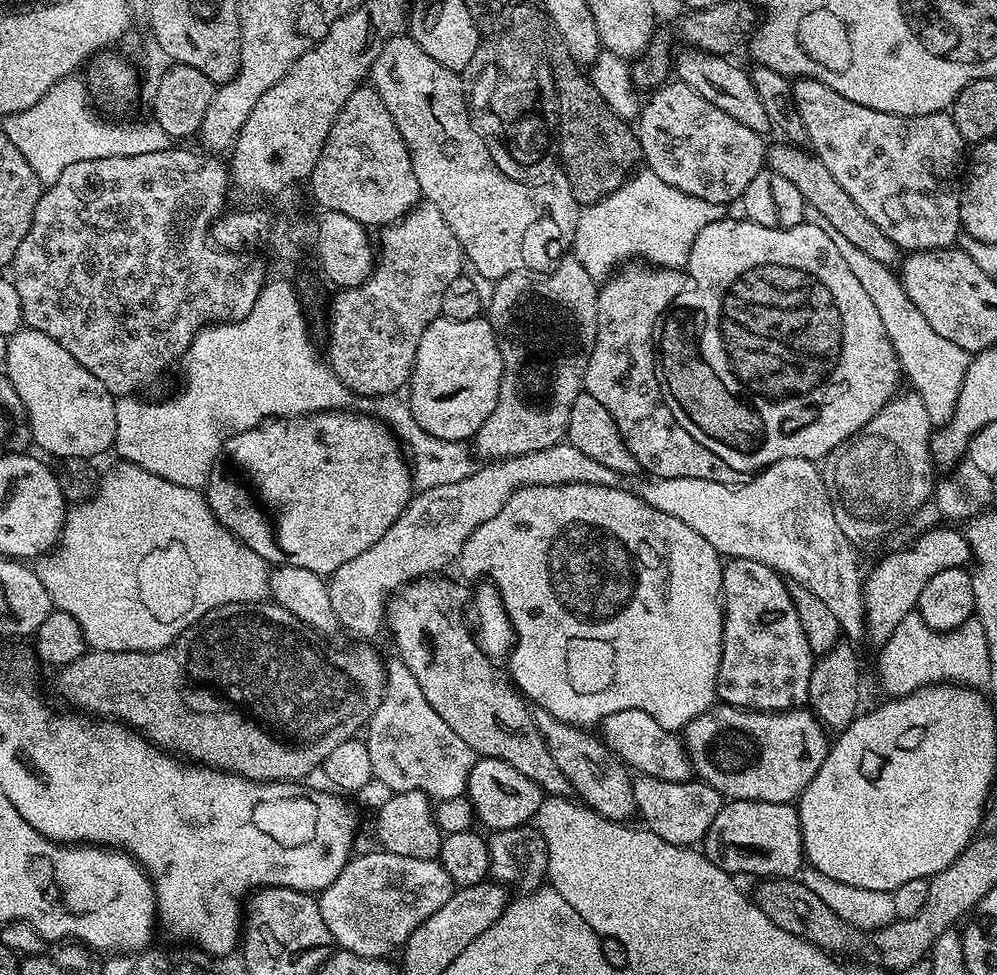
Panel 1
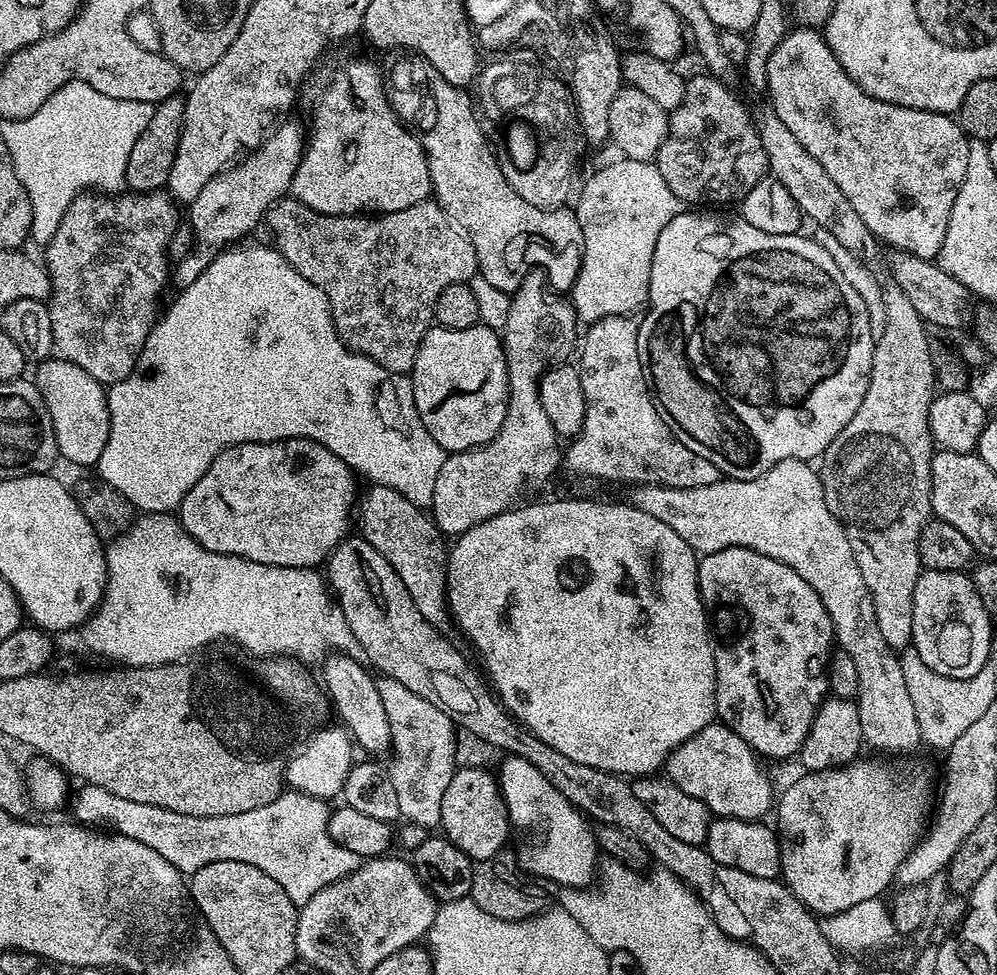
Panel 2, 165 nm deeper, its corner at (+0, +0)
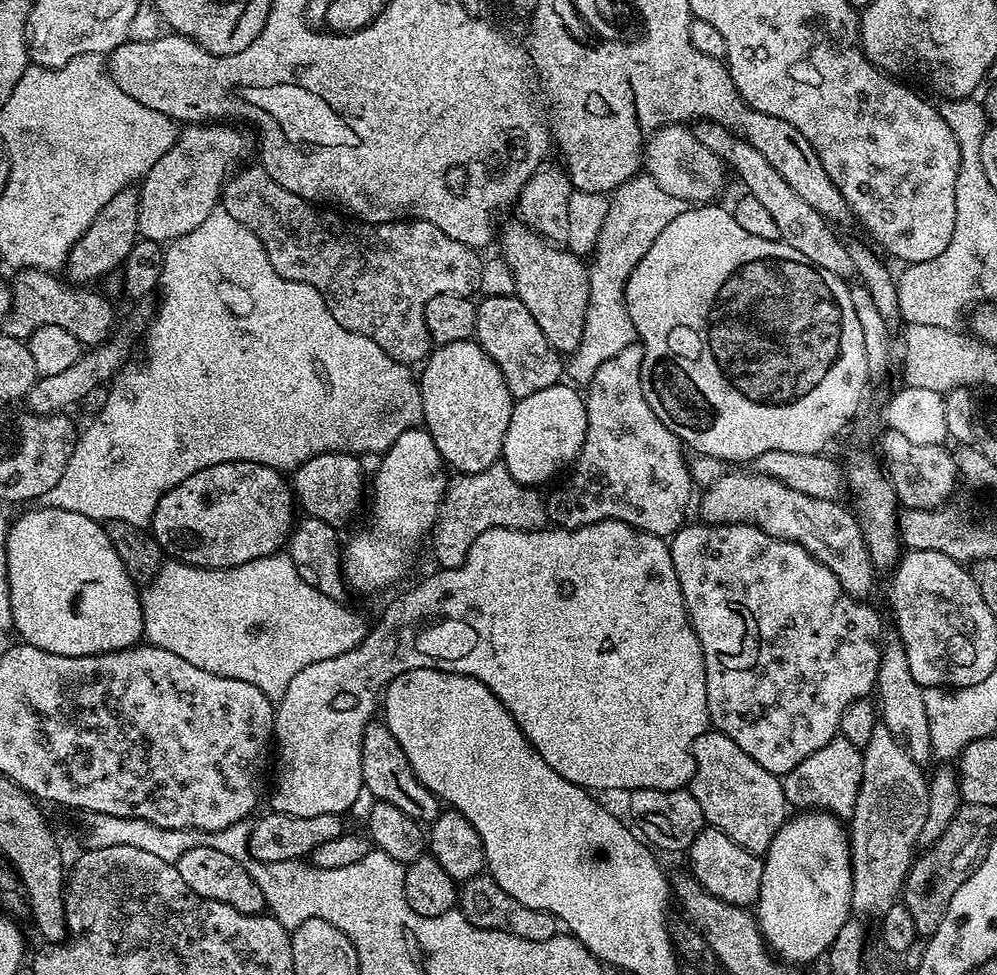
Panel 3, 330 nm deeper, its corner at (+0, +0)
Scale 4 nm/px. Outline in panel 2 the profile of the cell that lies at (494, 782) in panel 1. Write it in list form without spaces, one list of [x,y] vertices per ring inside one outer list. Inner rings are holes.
[[[457,767],[450,784],[442,795],[441,820],[438,825],[439,831],[445,840],[454,842],[462,854],[466,854],[473,860],[479,862],[486,858],[494,858],[509,843],[510,829],[508,826],[508,808],[504,805],[504,795],[500,793],[500,786],[495,775],[492,776],[484,768]]]

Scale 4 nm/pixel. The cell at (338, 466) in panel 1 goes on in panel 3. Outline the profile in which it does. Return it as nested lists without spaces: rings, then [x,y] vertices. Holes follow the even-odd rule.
[[[222,462],[198,474],[190,474],[186,482],[178,482],[160,499],[152,515],[150,531],[165,557],[196,568],[233,568],[254,558],[266,558],[287,545],[294,527],[294,493],[285,473],[258,462]]]

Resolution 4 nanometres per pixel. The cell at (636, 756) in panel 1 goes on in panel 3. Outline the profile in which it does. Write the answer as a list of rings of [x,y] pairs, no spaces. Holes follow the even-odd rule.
[[[715,730],[703,732],[694,742],[692,753],[696,769],[690,791],[698,806],[702,806],[705,821],[734,838],[747,852],[767,852],[774,834],[778,834],[790,812],[781,777],[758,766],[738,742]]]

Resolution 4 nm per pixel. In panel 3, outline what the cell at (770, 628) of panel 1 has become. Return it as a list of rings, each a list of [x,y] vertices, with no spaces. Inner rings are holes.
[[[688,522],[681,526],[675,536],[671,537],[670,547],[688,618],[692,622],[692,629],[696,631],[696,637],[704,655],[708,719],[715,731],[726,734],[731,740],[738,742],[738,746],[742,746],[742,750],[746,750],[746,754],[750,754],[750,758],[754,758],[758,766],[782,778],[787,772],[794,770],[798,762],[806,762],[806,758],[810,758],[814,750],[822,750],[826,742],[835,738],[840,730],[842,710],[846,710],[850,702],[863,700],[873,695],[882,647],[880,616],[870,605],[864,604],[868,602],[849,594],[842,586],[842,582],[838,582],[838,578],[834,578],[834,574],[826,566],[822,566],[822,562],[815,560],[795,540],[779,540],[766,534],[754,524],[699,523]]]

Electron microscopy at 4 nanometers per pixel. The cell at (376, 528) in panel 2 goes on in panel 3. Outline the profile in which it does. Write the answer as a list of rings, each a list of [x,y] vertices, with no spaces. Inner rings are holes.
[[[323,452],[311,456],[294,469],[290,476],[290,487],[294,500],[305,509],[307,515],[333,526],[341,526],[356,516],[360,503],[366,500],[366,476],[360,465],[361,457],[351,452]]]

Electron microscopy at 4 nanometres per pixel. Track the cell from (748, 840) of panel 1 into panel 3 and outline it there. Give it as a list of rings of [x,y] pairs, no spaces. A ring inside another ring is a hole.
[[[705,826],[694,838],[694,842],[686,850],[691,875],[714,898],[727,904],[736,904],[739,908],[755,905],[760,896],[762,886],[763,859],[755,852],[747,852],[734,838],[722,834],[722,830]]]

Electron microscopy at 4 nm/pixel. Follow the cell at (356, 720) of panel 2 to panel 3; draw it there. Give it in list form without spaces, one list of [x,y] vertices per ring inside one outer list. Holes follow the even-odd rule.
[[[380,718],[373,719],[362,734],[362,778],[367,795],[372,795],[373,801],[398,806],[402,814],[419,820],[424,826],[431,825],[440,817],[441,801],[426,786],[422,786],[422,782],[418,782],[406,754],[402,754],[402,746],[398,746],[398,738],[390,734],[388,725]]]

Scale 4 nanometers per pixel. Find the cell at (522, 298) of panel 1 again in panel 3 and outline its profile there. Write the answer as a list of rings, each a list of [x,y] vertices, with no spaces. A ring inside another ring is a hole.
[[[497,462],[481,472],[462,472],[453,475],[444,492],[440,513],[436,515],[432,556],[440,568],[462,566],[474,538],[491,528],[513,528],[535,532],[549,523],[548,505],[532,486],[519,484],[510,470]]]

